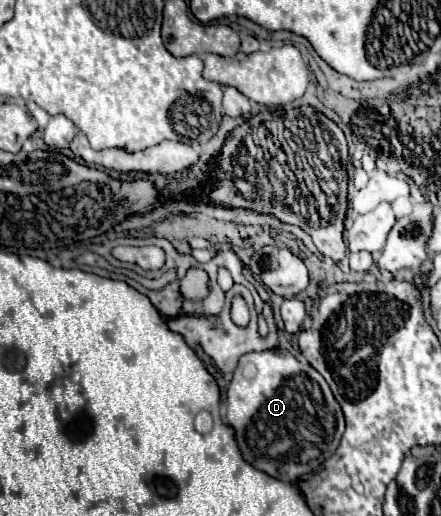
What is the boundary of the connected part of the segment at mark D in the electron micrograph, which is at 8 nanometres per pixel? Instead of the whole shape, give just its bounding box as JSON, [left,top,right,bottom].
[227,349,345,481]

